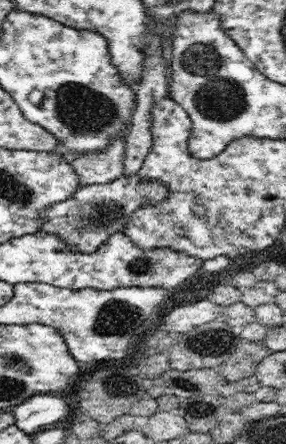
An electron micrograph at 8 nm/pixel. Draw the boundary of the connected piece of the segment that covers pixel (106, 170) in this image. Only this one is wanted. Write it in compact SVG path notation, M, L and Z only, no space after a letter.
M123 129L119 133L119 137L113 139L103 151L81 153L79 157L70 163L78 175L81 186L111 183L124 174L123 162L127 132L128 129Z

